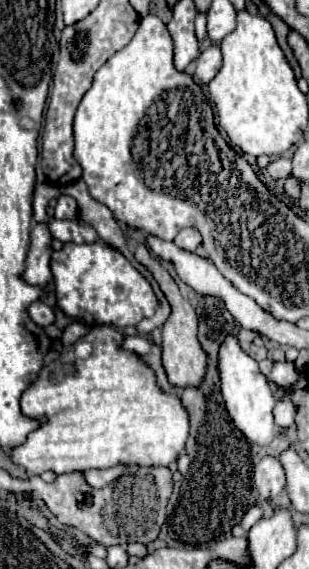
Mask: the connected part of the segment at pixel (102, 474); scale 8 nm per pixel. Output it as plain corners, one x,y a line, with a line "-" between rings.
118,463
118,465
108,467
108,469
88,469
88,471
82,471
82,477
84,477
84,481
92,489
102,489
102,487
110,485
114,479
118,479
126,469
128,469
128,465

